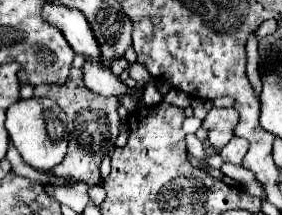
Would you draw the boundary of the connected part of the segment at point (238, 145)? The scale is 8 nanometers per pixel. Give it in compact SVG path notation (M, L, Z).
M233 137L221 151L219 155L223 157L225 163L233 163L233 165L241 165L243 163L243 157L249 149L249 143L247 139L241 139L241 137Z

